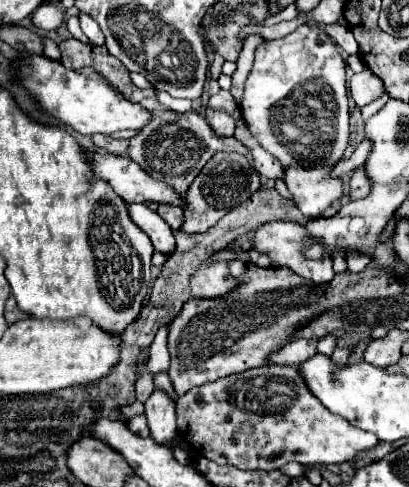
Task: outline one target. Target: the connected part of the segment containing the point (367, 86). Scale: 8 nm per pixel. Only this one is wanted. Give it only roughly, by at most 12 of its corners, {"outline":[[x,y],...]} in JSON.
{"outline":[[355,74],[349,90],[357,106],[373,102],[373,74]]}

